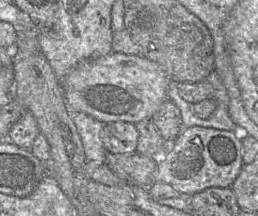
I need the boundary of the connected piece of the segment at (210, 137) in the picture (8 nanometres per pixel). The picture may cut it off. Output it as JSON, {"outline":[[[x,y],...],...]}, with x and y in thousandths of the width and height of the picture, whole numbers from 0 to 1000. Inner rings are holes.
{"outline":[[[740,583],[713,597],[624,718],[589,847],[636,843],[671,861],[698,898],[748,903],[814,866],[895,866],[938,769],[938,648],[911,606]],[[760,630],[779,639],[783,676],[752,662]]]}

